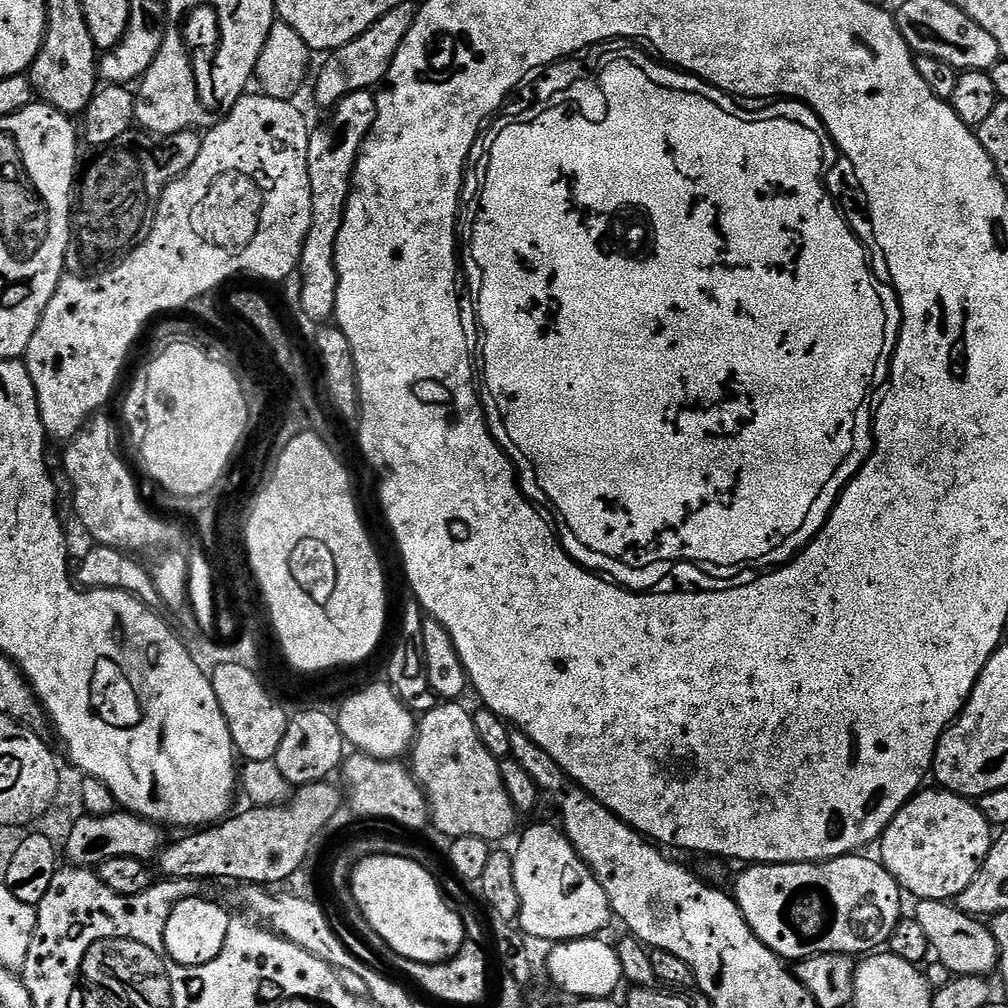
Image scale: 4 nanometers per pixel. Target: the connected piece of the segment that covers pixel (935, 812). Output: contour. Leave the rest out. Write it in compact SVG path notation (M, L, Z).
M921 790L898 810L878 841L878 859L901 889L917 901L955 901L974 882L986 862L994 839L993 825L982 814L979 803L956 792Z

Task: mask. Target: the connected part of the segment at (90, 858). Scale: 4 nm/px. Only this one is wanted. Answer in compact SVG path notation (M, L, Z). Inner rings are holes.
M116 810L108 816L85 815L74 822L74 830L70 830L66 841L69 865L77 868L95 869L102 862L110 862L110 858L134 858L151 861L159 853L166 837L163 836L159 823L145 820L127 810Z

